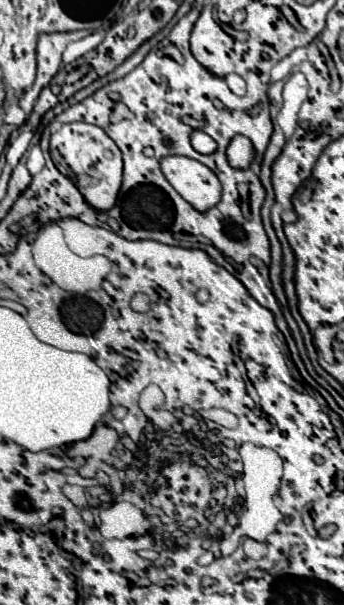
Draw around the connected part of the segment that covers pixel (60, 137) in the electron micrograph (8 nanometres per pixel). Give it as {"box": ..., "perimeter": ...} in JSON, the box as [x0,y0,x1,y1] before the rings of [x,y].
{"box":[51,123,123,211],"perimeter":[[[89,123],[63,125],[51,135],[51,159],[55,167],[77,185],[77,189],[85,195],[87,203],[91,203],[97,211],[107,211],[115,205],[121,187],[123,161],[119,147],[113,139],[107,137],[101,127]]]}

